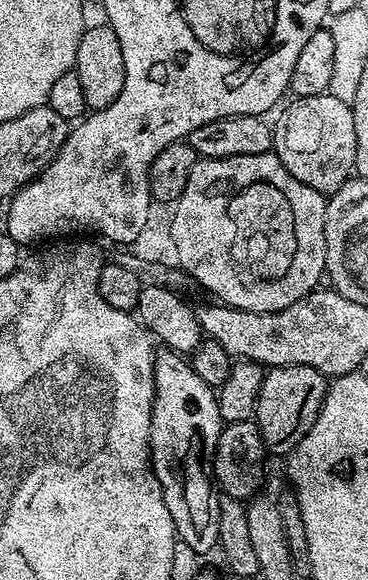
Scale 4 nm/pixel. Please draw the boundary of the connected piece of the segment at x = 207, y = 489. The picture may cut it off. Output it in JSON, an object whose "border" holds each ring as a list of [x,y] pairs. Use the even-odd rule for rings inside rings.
{"border":[[[159,350],[154,357],[150,465],[160,481],[164,505],[172,513],[177,538],[198,555],[218,547],[218,499],[207,464],[202,464],[202,454],[213,448],[223,426],[215,388],[204,385],[181,354]]]}

